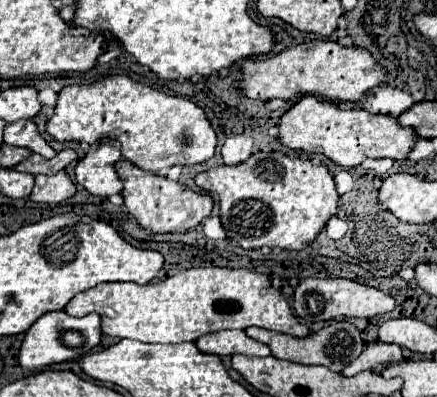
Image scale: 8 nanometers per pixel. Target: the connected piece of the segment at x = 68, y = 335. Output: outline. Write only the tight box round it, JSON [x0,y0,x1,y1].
[20,311,100,371]

